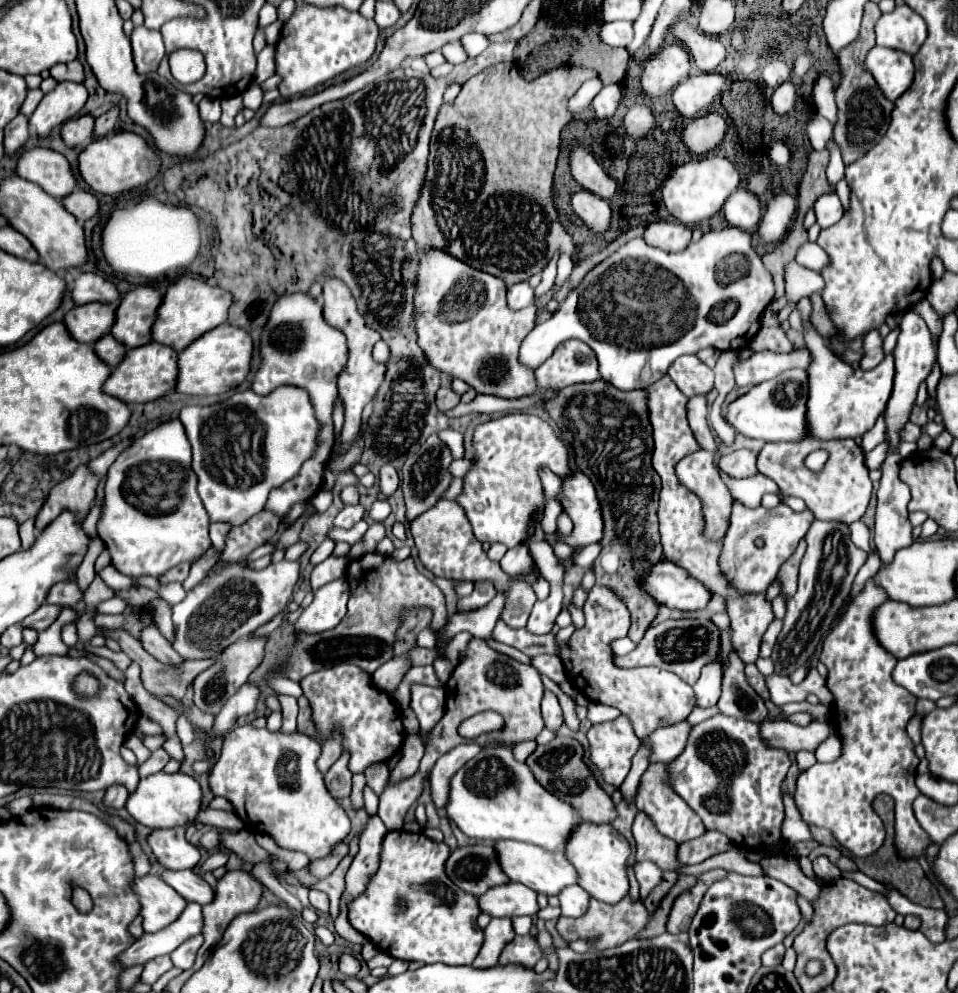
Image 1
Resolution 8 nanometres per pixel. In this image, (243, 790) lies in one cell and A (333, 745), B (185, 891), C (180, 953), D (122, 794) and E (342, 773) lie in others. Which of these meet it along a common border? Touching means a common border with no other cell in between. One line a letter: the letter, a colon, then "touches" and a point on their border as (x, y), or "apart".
A: touches (317, 760)
B: apart
C: apart
D: apart
E: touches (327, 789)

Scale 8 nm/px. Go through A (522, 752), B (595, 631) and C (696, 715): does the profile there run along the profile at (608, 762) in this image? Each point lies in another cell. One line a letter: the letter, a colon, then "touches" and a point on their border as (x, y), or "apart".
A: apart
B: touches (631, 725)
C: apart

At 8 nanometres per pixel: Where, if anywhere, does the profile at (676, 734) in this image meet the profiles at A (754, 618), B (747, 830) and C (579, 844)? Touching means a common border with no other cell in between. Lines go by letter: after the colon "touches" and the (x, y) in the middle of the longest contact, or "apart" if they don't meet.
A: apart
B: touches (684, 746)
C: apart

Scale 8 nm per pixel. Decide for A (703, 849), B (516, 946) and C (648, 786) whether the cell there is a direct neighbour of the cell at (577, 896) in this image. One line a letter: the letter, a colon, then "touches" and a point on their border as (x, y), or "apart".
A: apart
B: apart
C: apart

